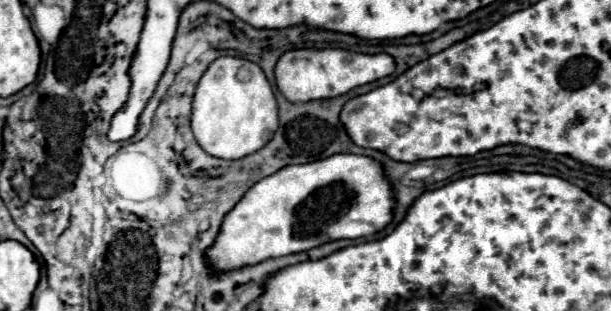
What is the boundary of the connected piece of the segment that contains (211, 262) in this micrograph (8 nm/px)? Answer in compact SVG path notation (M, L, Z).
M335 154L279 172L253 184L231 208L221 230L205 252L211 276L255 266L269 258L307 252L331 240L353 240L375 234L391 222L393 190L383 178L381 164L367 156Z

